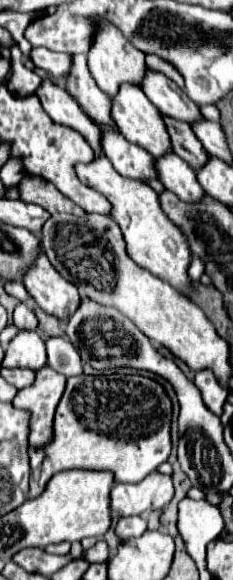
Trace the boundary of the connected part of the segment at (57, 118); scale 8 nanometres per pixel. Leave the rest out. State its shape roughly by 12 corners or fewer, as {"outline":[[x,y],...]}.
{"outline":[[44,80],[36,94],[54,122],[84,136],[98,158],[100,128],[64,86]]}

